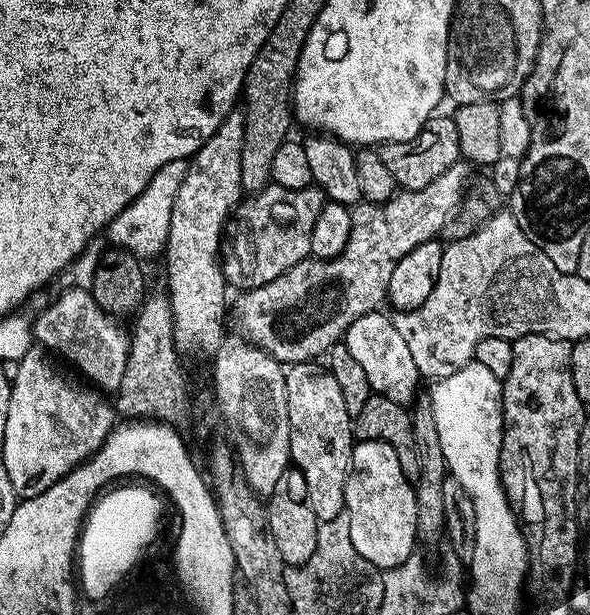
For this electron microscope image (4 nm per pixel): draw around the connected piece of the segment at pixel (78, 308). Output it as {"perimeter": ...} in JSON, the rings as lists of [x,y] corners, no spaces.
{"perimeter":[[[70,287],[63,297],[58,297],[38,318],[32,321],[32,337],[43,350],[59,353],[71,361],[91,386],[99,390],[117,391],[120,379],[124,379],[124,367],[128,363],[130,339],[127,330],[117,325],[115,318],[101,309],[93,293],[82,287]]]}

